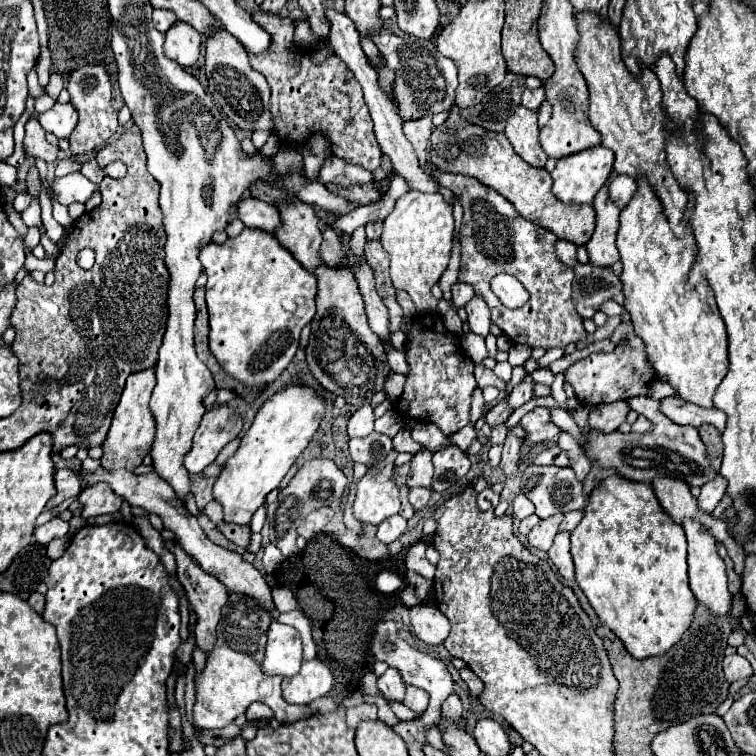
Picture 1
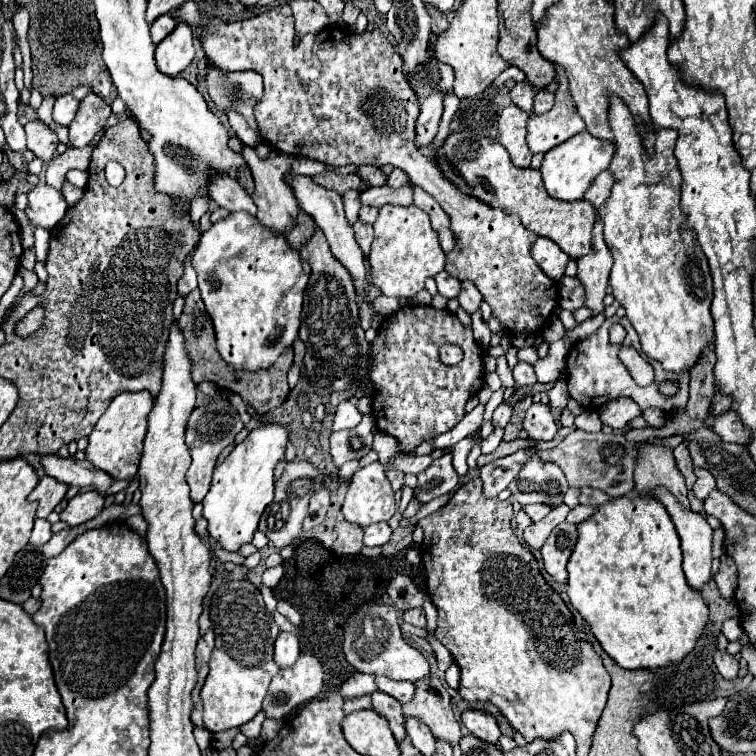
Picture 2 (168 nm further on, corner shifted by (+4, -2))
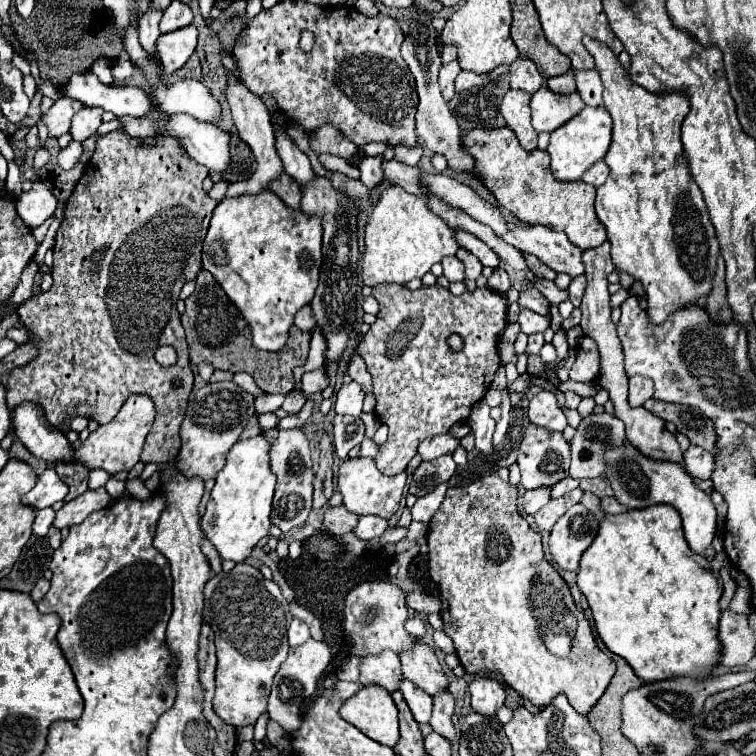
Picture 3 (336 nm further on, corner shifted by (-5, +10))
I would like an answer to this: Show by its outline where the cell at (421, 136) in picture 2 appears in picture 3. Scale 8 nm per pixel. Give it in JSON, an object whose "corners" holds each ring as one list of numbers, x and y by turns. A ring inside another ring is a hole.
{"corners":[[457,60,445,64,445,66,441,68,441,72,439,72,441,92,443,92,443,98,445,98,447,102,449,102,449,100,453,98,453,94,455,94,455,90,453,90,453,82,455,82,455,78,457,78,459,72,461,72,461,68,459,68,459,62,457,62]]}

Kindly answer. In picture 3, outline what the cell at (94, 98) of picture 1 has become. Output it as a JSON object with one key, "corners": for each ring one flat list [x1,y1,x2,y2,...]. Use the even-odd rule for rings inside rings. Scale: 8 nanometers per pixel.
{"corners":[[81,108,75,116,73,116,73,126,71,126,71,136,77,142,87,140,89,136,93,136,97,132,97,128,101,126,101,108]]}

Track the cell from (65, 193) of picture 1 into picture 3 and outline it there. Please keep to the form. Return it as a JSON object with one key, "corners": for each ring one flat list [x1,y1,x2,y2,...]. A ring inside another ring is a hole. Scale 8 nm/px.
{"corners":[[33,182,33,188,17,198,17,214,29,228,37,228,47,218,55,216,55,210,57,198,43,182]]}

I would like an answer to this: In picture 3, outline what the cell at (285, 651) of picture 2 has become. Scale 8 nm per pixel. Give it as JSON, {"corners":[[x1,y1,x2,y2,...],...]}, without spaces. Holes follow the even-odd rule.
{"corners":[[293,618,287,636,289,636,289,646,291,646,291,648,297,648,297,646,305,644,305,642,311,638,311,636,309,636,309,626,307,626,305,622]]}

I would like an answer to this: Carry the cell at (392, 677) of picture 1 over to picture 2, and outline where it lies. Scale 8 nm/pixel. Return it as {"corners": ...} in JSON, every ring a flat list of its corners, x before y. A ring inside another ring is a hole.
{"corners":[[374,692,372,694,372,708,384,716,390,724,390,730,396,738,396,742,400,744,406,736,406,730,404,730,404,716,402,716,402,710,400,710,400,702,398,700,392,700,392,696,384,696,384,692]]}

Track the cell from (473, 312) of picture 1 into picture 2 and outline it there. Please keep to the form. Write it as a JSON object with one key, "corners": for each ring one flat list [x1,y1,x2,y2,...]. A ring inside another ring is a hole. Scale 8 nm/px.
{"corners":[[464,280,464,282,462,282,462,290,460,290,460,294,458,294,458,302,460,302,460,306,466,308,470,314,480,308,482,296,480,296,478,288,476,288,470,280]]}

